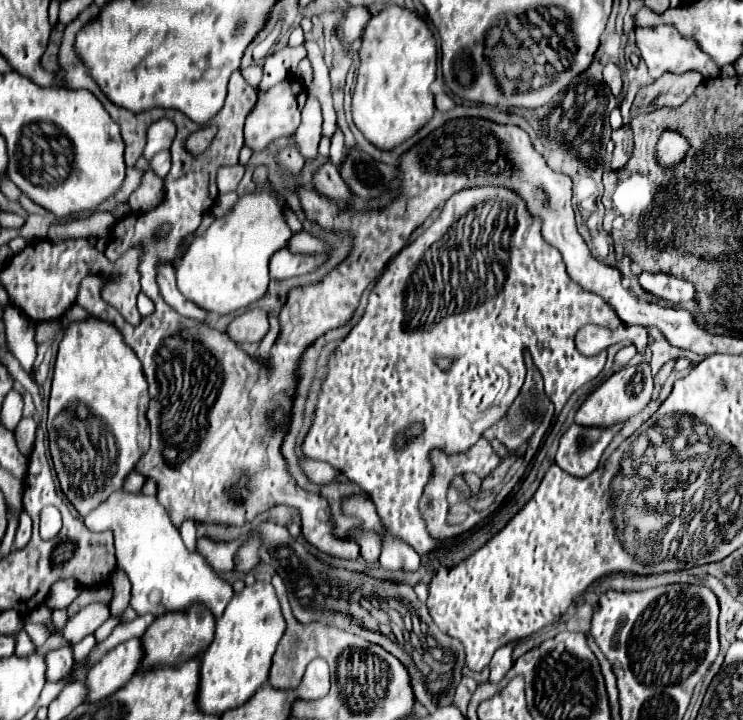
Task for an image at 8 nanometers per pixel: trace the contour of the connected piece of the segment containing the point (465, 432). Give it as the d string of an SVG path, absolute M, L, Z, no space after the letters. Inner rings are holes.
M470 187L455 193L444 203L440 217L388 263L386 275L378 279L368 297L364 317L334 349L334 357L328 359L328 373L320 387L312 427L302 441L302 451L312 451L314 459L338 467L350 481L364 481L364 491L372 495L382 525L416 551L432 549L432 537L418 509L424 487L432 475L428 453L432 449L466 451L482 437L484 429L504 417L508 405L514 401L525 380L525 352L531 353L534 365L542 373L544 393L554 403L556 415L562 411L568 397L592 381L606 363L606 353L584 357L574 345L574 335L588 323L616 329L620 319L616 317L612 305L608 305L602 297L584 291L568 277L558 249L542 239L540 229L540 217L530 215L524 199L506 187ZM442 237L450 237L452 241L456 239L456 243L448 243L456 249L448 249L452 253L448 259L450 269L444 269L444 261L440 261L440 277L432 275L432 279L452 283L452 271L468 271L468 259L476 259L476 291L468 305L460 305L460 301L452 305L452 297L448 297L444 291L434 291L432 295L422 291L418 293L412 285L416 265L420 265L424 253ZM436 355L452 357L454 367L450 371L440 371L434 361ZM416 421L424 425L422 437L418 437L406 449L396 451L394 437Z

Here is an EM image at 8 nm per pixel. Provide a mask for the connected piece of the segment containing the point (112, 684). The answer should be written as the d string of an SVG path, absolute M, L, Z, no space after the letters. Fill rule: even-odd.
M130 639L126 643L120 643L116 649L108 651L98 663L92 665L92 669L86 675L88 699L100 701L116 693L116 689L128 683L130 677L138 671L142 659L144 647L140 639Z

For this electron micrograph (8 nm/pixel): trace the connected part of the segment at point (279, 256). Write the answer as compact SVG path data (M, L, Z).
M280 249L269 263L269 276L272 279L292 279L318 269L326 261L326 255L302 255L288 249Z

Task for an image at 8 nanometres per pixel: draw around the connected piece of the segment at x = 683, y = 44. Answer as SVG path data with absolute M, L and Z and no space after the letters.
M656 25L656 27L636 29L636 45L640 49L640 57L648 65L648 73L652 79L662 77L662 73L680 75L686 71L698 71L704 79L714 79L720 75L720 67L712 61L712 57L706 55L694 39L684 37L674 25Z

